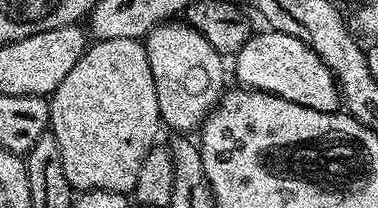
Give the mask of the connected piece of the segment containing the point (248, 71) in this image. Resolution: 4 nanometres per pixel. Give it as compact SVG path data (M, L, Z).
M270 29L252 34L250 39L233 57L235 75L244 88L252 91L267 91L271 95L281 97L285 101L293 101L305 109L338 112L341 107L339 87L330 68L323 58L305 41L297 41L297 37L289 37L289 33L281 33Z

